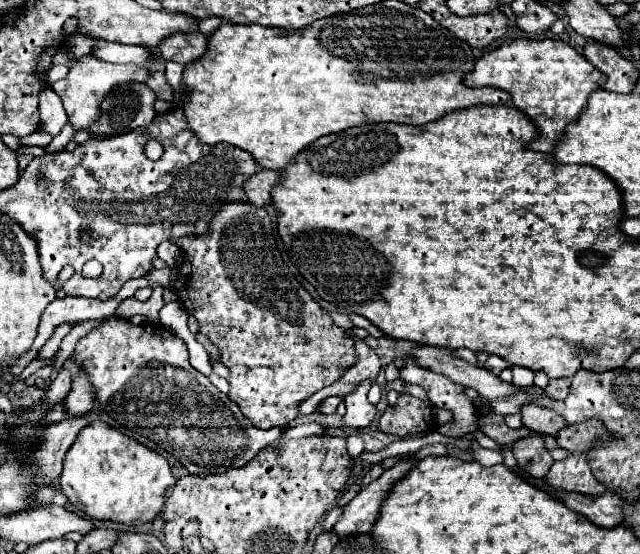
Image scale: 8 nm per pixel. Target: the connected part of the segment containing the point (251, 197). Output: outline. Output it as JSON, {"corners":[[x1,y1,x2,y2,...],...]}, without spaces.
{"corners":[[269,169,257,171,257,175,249,177,245,183,247,201,257,207,271,205,271,191,279,179,281,179,279,171,269,171]]}

